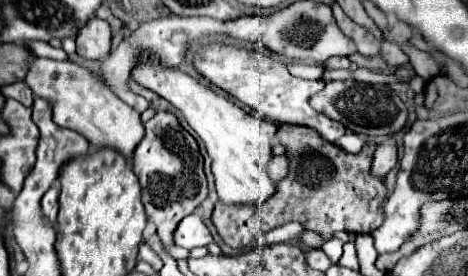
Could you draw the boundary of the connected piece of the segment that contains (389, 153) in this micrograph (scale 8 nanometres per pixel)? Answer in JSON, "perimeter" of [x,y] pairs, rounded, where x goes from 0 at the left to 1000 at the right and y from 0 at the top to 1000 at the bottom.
{"perimeter":[[[829,496],[816,525],[803,533],[803,554],[799,554],[799,583],[795,583],[795,620],[799,620],[799,641],[808,649],[821,649],[833,612],[846,598],[846,518],[838,496]]]}

